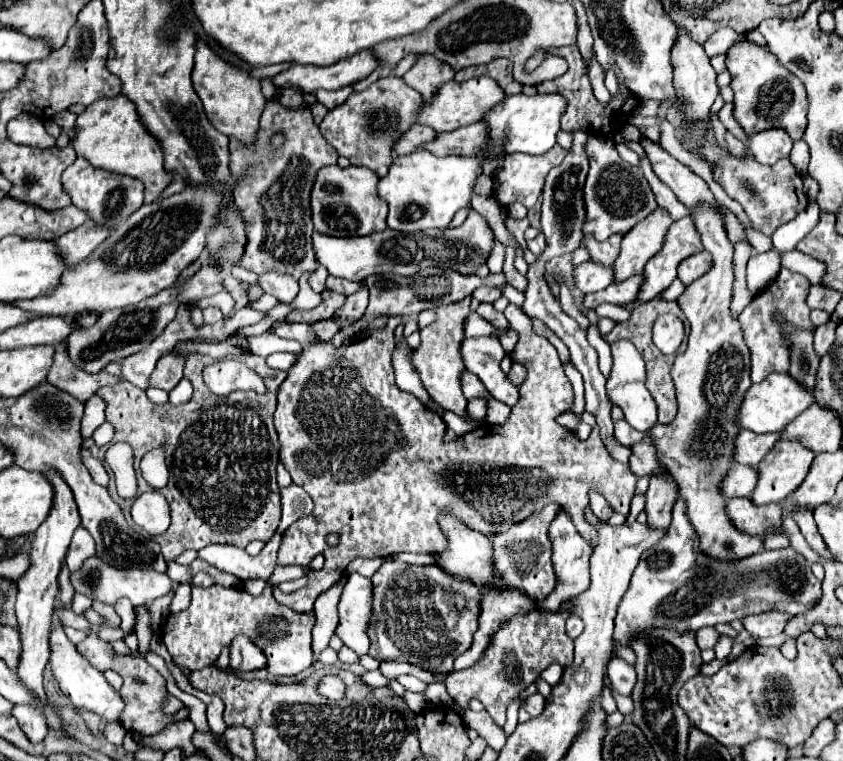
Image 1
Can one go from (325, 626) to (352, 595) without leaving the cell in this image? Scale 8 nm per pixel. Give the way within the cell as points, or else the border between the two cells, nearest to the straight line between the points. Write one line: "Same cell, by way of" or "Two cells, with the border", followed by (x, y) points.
Two cells, with the border (334, 635), (339, 623), (338, 605), (341, 599), (341, 594), (343, 593), (346, 584), (346, 576)

